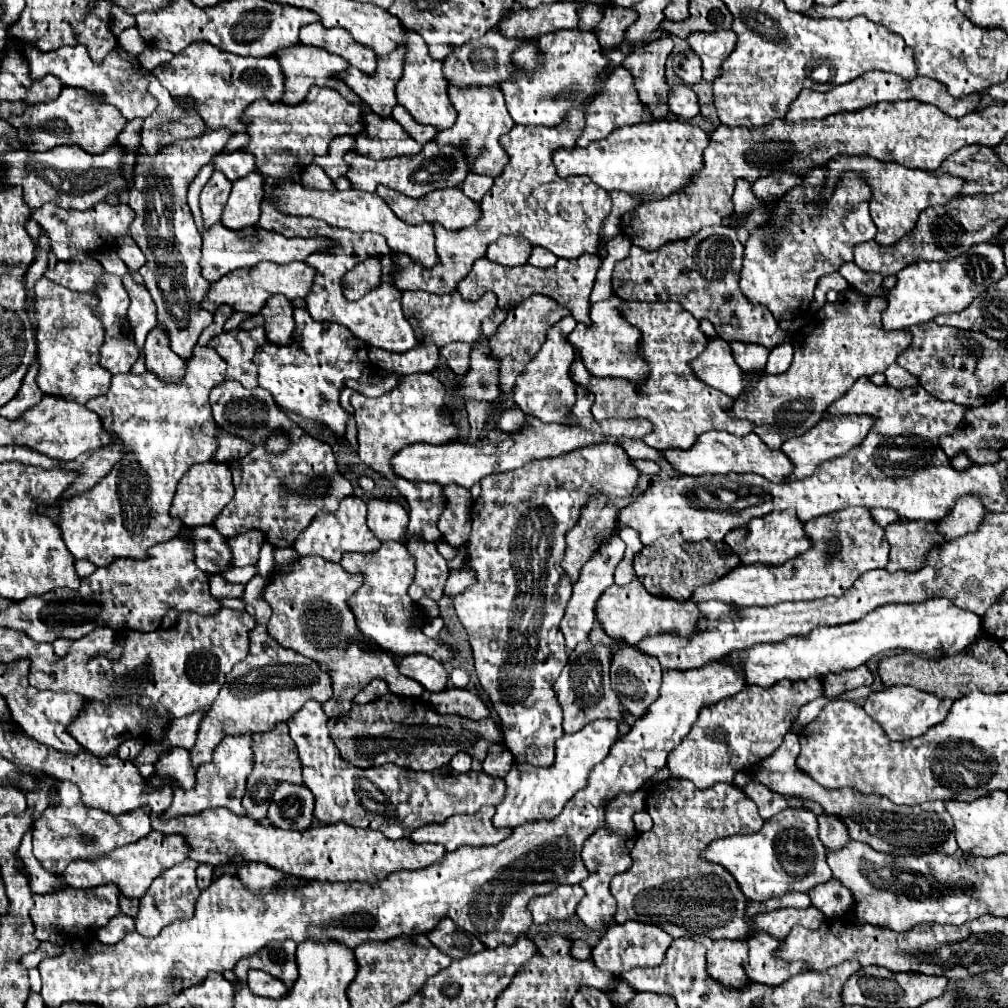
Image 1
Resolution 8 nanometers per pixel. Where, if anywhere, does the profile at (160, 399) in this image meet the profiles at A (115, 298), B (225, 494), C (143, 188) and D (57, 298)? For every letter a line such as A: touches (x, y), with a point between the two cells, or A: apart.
A: touches (120, 373)
B: touches (175, 493)
C: touches (193, 353)
D: touches (102, 394)

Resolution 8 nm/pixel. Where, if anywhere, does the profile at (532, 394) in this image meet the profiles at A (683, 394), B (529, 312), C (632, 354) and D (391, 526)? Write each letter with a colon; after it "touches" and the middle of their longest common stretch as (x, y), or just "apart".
A: touches (569, 367)
B: touches (536, 352)
C: touches (568, 336)
D: apart

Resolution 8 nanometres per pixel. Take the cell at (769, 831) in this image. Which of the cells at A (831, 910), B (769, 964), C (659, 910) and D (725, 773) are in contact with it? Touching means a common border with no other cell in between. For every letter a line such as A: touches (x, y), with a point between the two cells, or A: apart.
A: touches (820, 884)
B: apart
C: touches (721, 865)
D: apart

